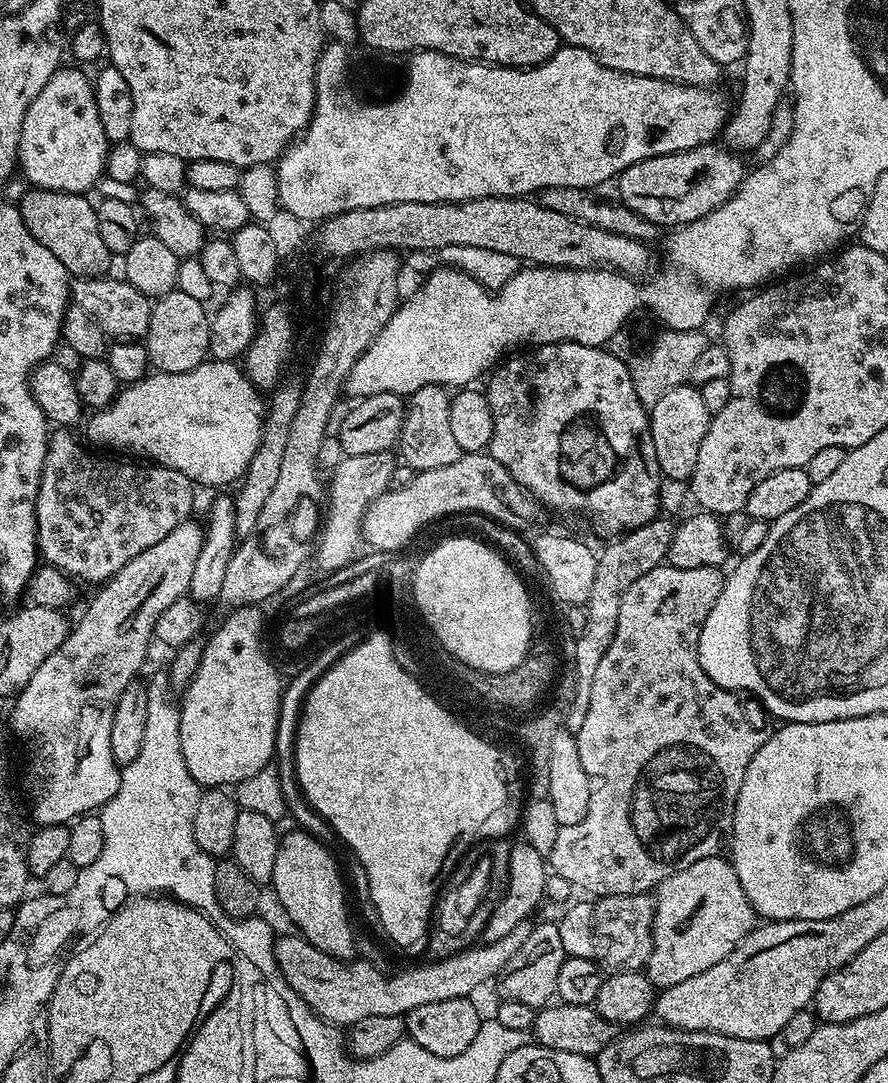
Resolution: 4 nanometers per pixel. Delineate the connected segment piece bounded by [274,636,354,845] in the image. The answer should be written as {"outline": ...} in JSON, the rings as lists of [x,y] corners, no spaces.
{"outline":[[[340,636],[337,640],[332,640],[320,653],[309,659],[305,669],[300,670],[295,677],[287,681],[286,687],[283,689],[280,698],[280,717],[276,723],[276,751],[274,753],[274,767],[277,772],[277,778],[280,780],[281,796],[284,799],[284,807],[287,815],[297,820],[299,827],[303,831],[308,832],[315,838],[321,840],[326,845],[331,845],[334,840],[334,833],[331,824],[323,820],[318,815],[312,803],[304,797],[304,792],[300,788],[300,779],[296,776],[296,730],[300,723],[300,713],[304,707],[304,700],[308,697],[308,691],[316,685],[324,673],[329,672],[332,667],[344,655],[352,649],[353,637]]]}

